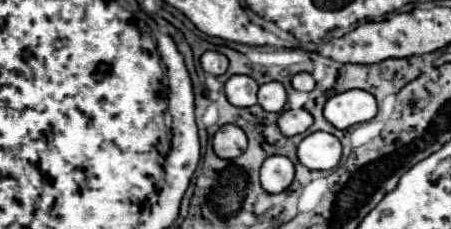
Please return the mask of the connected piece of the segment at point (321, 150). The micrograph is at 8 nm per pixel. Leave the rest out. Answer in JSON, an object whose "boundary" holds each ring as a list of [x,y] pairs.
{"boundary":[[[313,132],[299,144],[297,156],[311,170],[333,170],[341,160],[341,142],[329,132]]]}

